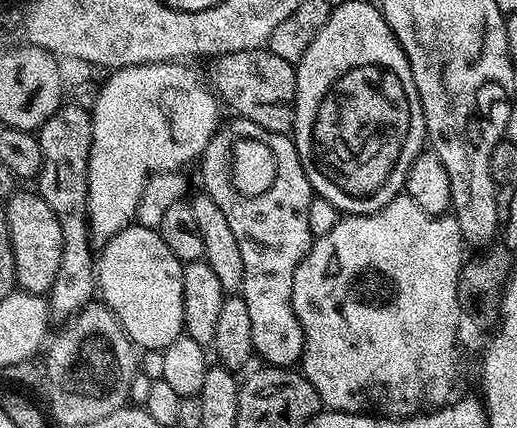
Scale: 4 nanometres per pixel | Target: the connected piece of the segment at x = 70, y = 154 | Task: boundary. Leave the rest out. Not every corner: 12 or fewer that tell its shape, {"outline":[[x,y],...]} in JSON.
{"outline":[[62,104],[37,138],[36,192],[63,259],[47,300],[68,319],[94,300],[87,163],[93,118]]}

